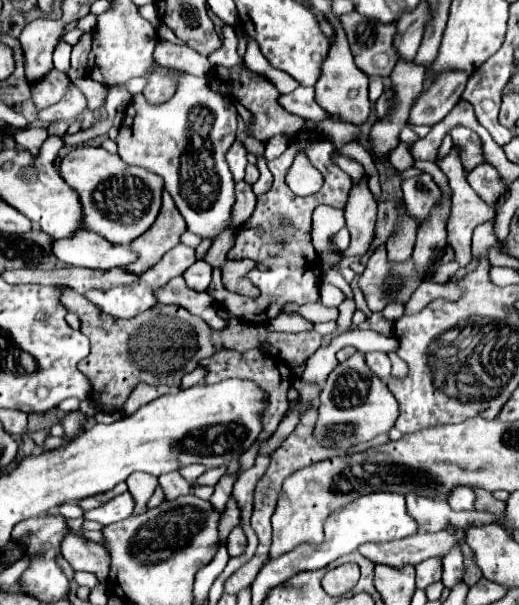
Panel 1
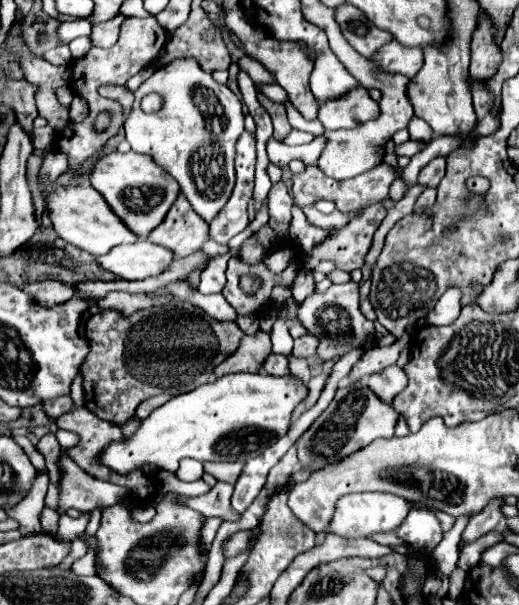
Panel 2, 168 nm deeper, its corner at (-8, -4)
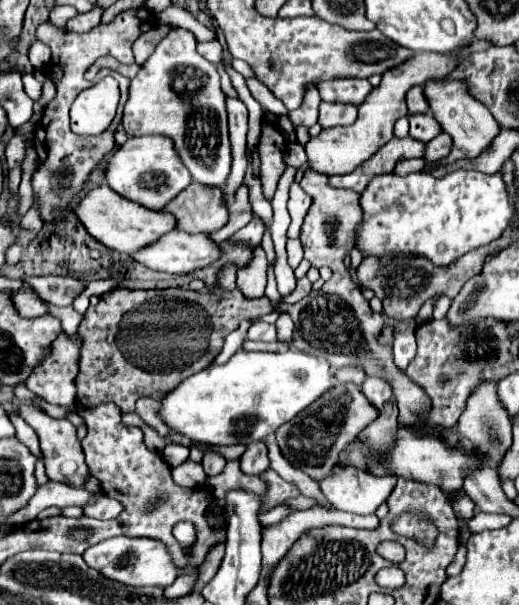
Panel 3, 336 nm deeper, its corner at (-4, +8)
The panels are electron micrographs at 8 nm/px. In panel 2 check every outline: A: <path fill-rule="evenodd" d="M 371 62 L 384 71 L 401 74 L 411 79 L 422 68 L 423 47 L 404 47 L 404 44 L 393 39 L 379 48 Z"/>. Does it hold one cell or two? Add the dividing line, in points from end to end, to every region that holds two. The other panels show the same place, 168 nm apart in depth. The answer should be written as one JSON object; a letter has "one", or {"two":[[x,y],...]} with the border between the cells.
{"A":"one"}

